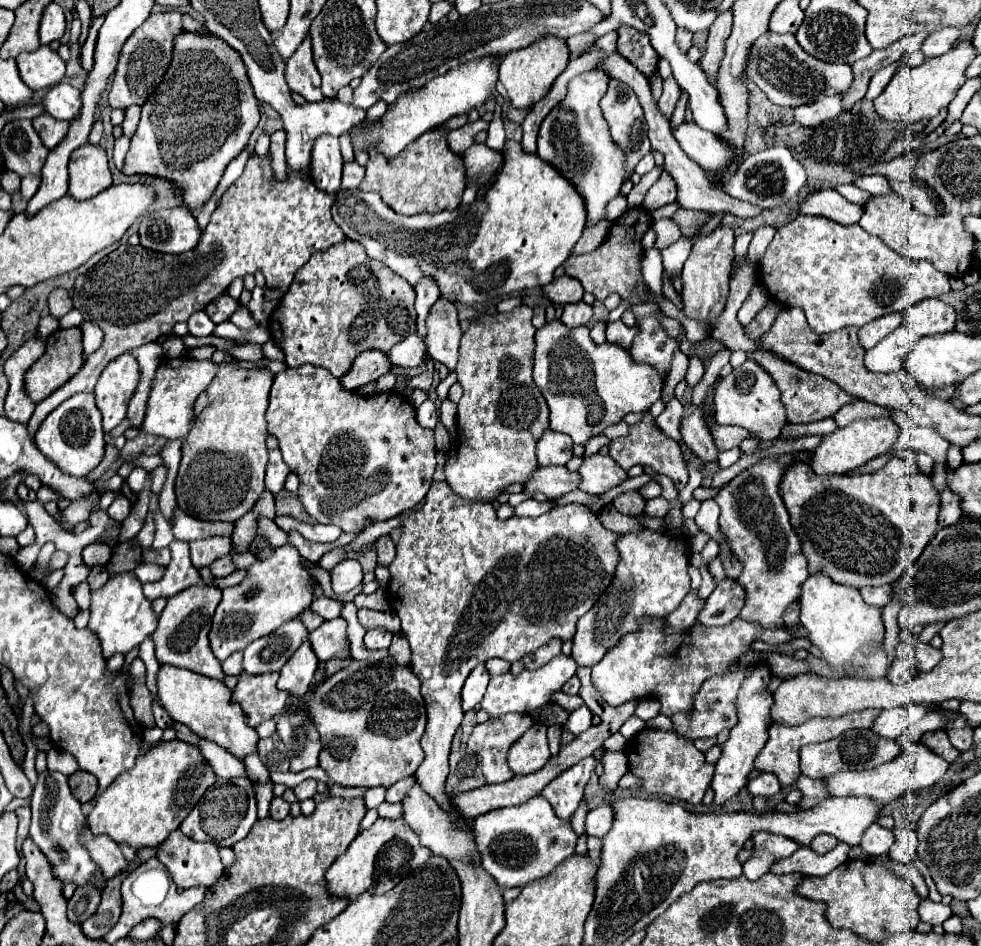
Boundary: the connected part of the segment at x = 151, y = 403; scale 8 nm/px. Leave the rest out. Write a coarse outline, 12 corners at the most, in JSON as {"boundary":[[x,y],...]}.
{"boundary":[[162,360],[142,430],[184,440],[218,364]]}

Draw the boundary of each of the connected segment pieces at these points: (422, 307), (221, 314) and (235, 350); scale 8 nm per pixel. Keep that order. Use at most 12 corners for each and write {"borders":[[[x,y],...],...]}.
{"borders":[[[422,278],[416,290],[420,338],[426,338],[432,304],[440,290],[432,278]],[[228,294],[208,304],[208,314],[216,324],[228,320],[238,306]],[[232,346],[236,360],[262,360],[262,346]]]}

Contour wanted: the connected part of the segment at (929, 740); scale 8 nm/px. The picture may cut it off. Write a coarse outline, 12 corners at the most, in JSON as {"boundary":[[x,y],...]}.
{"boundary":[[944,730],[926,732],[922,736],[928,748],[946,756],[948,762],[960,756],[948,742]]}

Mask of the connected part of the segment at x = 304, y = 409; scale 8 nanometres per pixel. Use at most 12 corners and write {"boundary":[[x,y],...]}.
{"boundary":[[304,364],[266,418],[298,496],[344,532],[420,504],[434,432],[394,392]]}

